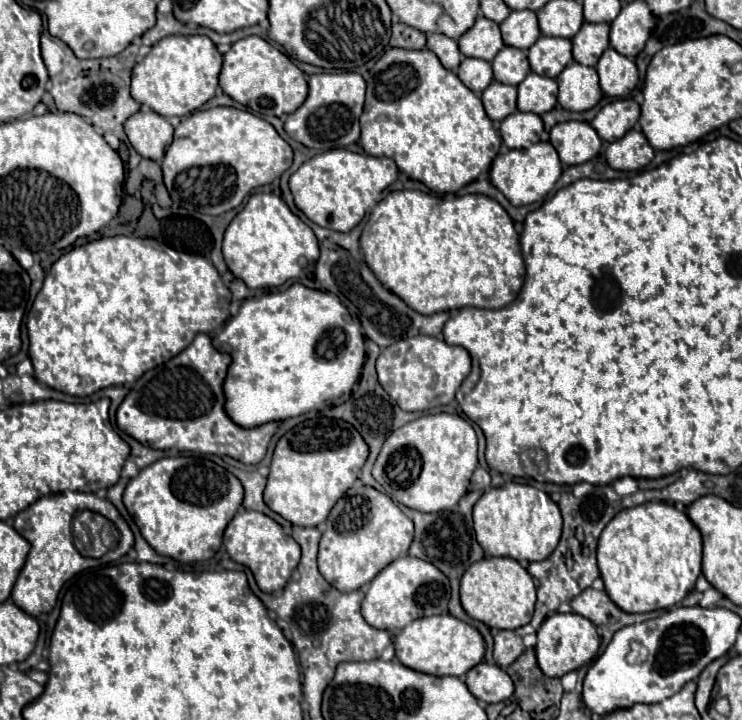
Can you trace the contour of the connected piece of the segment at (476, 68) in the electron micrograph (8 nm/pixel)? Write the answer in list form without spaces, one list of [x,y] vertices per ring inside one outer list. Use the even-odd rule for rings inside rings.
[[[463,58],[461,66],[457,70],[457,76],[475,94],[481,94],[493,82],[491,64],[485,60],[479,60],[479,58]]]

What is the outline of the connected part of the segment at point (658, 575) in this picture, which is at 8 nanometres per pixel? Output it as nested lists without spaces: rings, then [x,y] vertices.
[[[645,502],[639,504],[635,508],[627,508],[621,510],[601,532],[599,538],[599,546],[597,546],[597,564],[599,564],[599,572],[601,572],[601,580],[605,582],[605,592],[607,596],[625,612],[653,612],[653,610],[663,610],[663,608],[671,608],[675,604],[679,604],[693,588],[695,588],[695,580],[701,574],[701,534],[695,528],[695,524],[687,518],[685,512],[679,512],[675,506],[671,504],[663,504],[663,502]]]

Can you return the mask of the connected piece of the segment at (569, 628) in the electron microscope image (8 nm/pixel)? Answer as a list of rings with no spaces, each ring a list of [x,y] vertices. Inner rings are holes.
[[[557,612],[549,616],[537,632],[537,644],[535,644],[537,664],[543,670],[543,674],[549,678],[561,678],[563,674],[581,668],[583,664],[593,660],[597,650],[599,650],[599,634],[593,622],[575,612],[567,612],[567,614]]]

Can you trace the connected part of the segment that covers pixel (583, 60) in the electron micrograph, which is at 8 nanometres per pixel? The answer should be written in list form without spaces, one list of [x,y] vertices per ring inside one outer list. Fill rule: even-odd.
[[[585,22],[571,42],[573,42],[573,58],[579,64],[595,66],[599,56],[609,48],[609,24]]]

